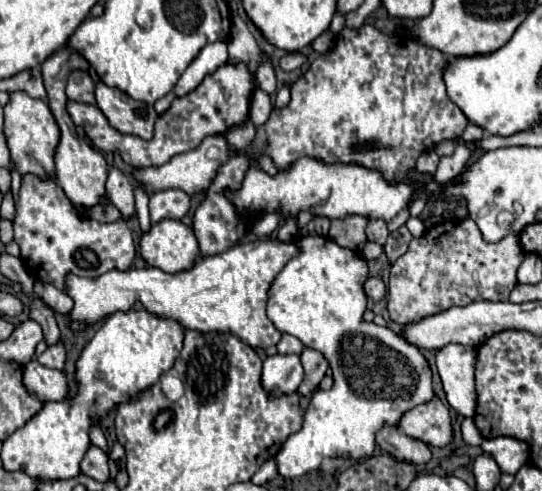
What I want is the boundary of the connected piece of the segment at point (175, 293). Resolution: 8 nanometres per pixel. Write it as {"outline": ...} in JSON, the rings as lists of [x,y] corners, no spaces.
{"outline":[[[255,240],[231,246],[215,256],[199,258],[195,262],[197,268],[193,266],[179,274],[167,274],[151,266],[111,270],[99,278],[67,274],[63,292],[73,300],[73,310],[69,312],[71,330],[77,334],[115,312],[129,312],[135,302],[141,302],[147,312],[159,318],[171,318],[185,330],[227,332],[237,336],[243,344],[263,350],[281,338],[281,332],[265,314],[267,292],[273,278],[295,254],[297,248],[293,242]]]}

